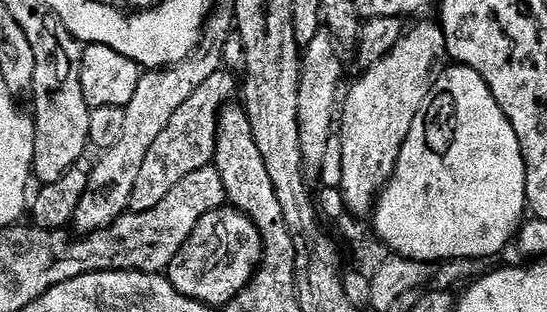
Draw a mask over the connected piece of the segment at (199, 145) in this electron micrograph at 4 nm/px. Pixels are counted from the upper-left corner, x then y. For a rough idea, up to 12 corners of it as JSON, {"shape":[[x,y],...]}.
{"shape":[[228,69],[207,77],[159,133],[129,202],[155,209],[212,164],[217,115],[238,94]]}

